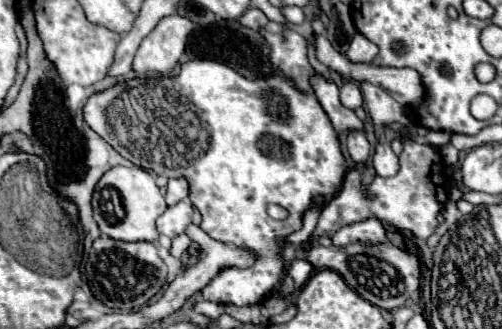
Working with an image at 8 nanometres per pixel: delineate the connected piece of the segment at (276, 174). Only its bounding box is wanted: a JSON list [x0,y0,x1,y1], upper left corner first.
[83,29,347,305]

